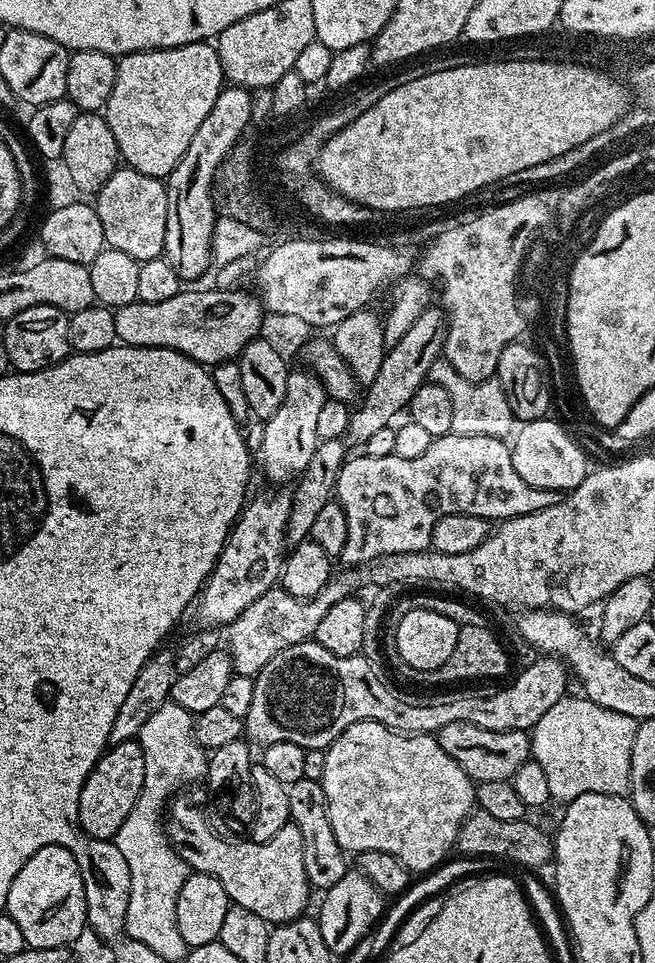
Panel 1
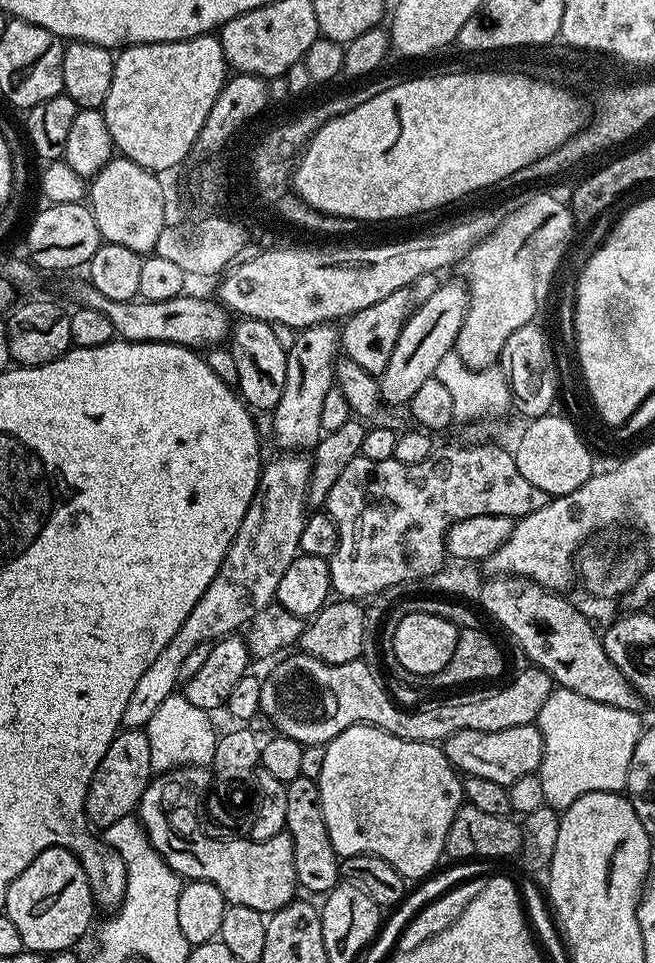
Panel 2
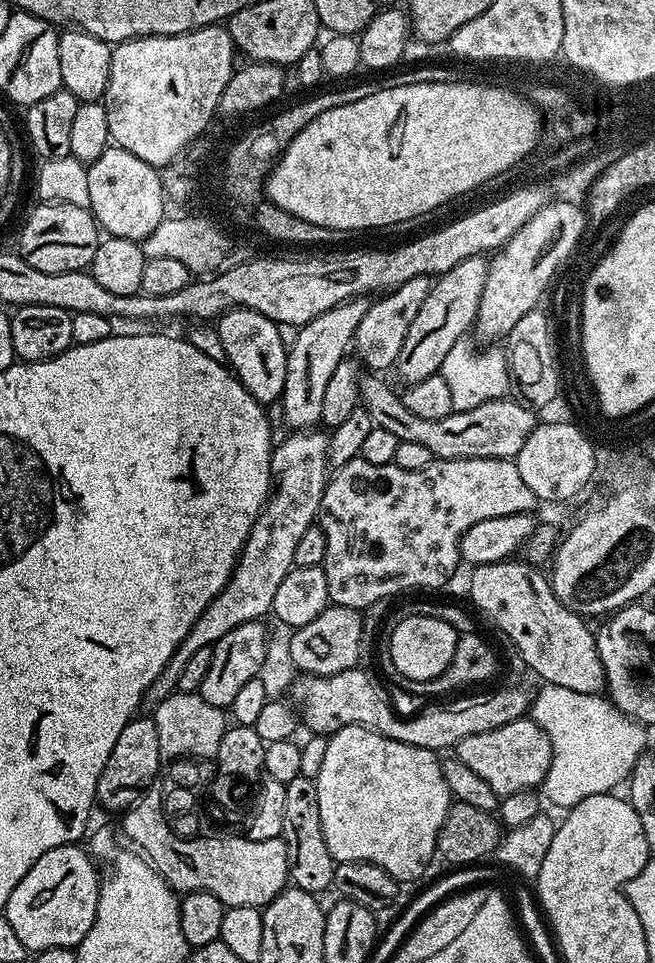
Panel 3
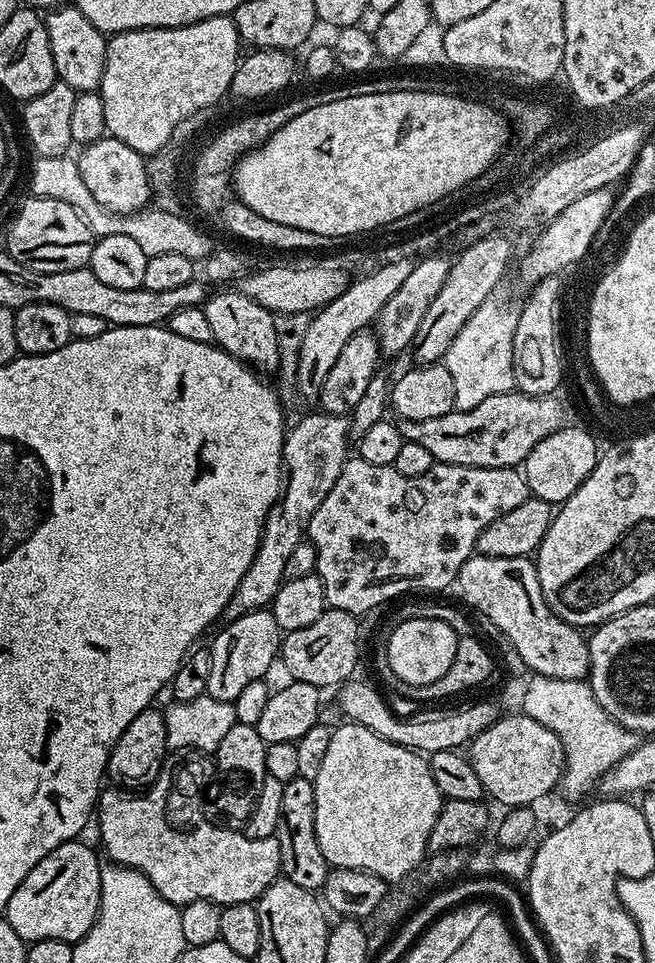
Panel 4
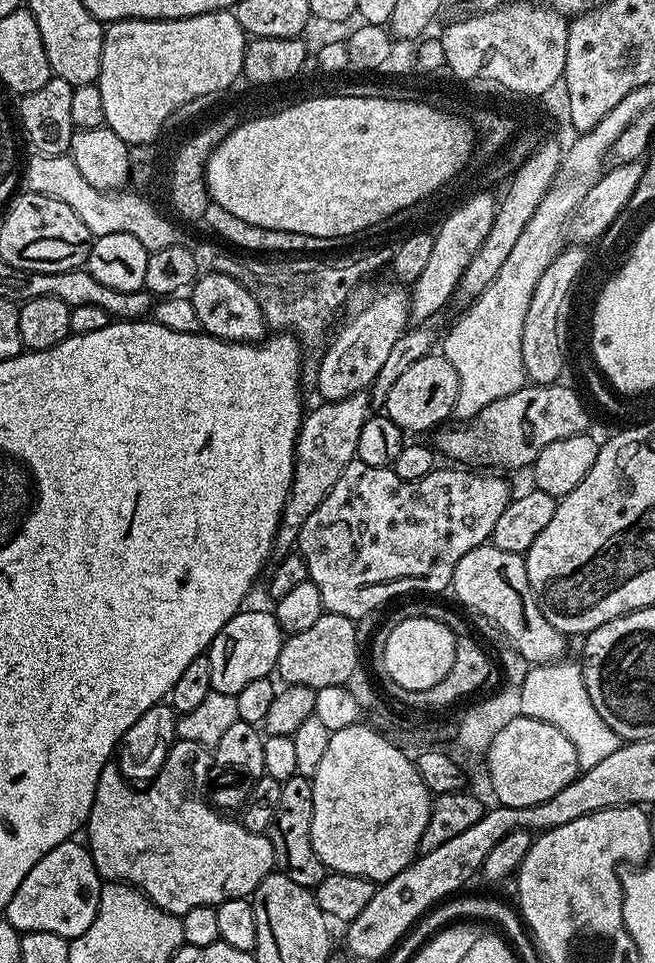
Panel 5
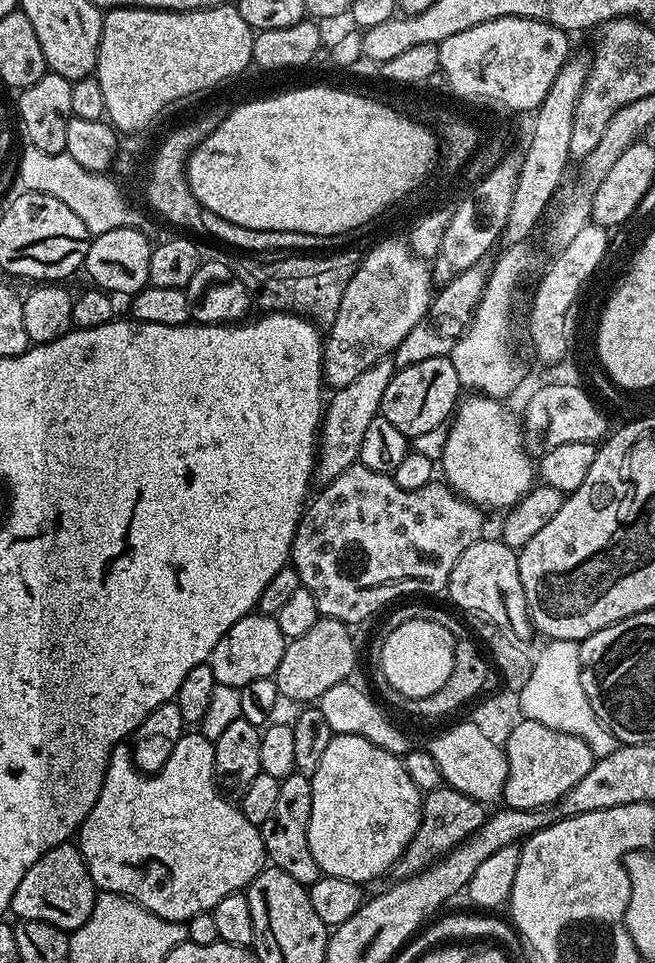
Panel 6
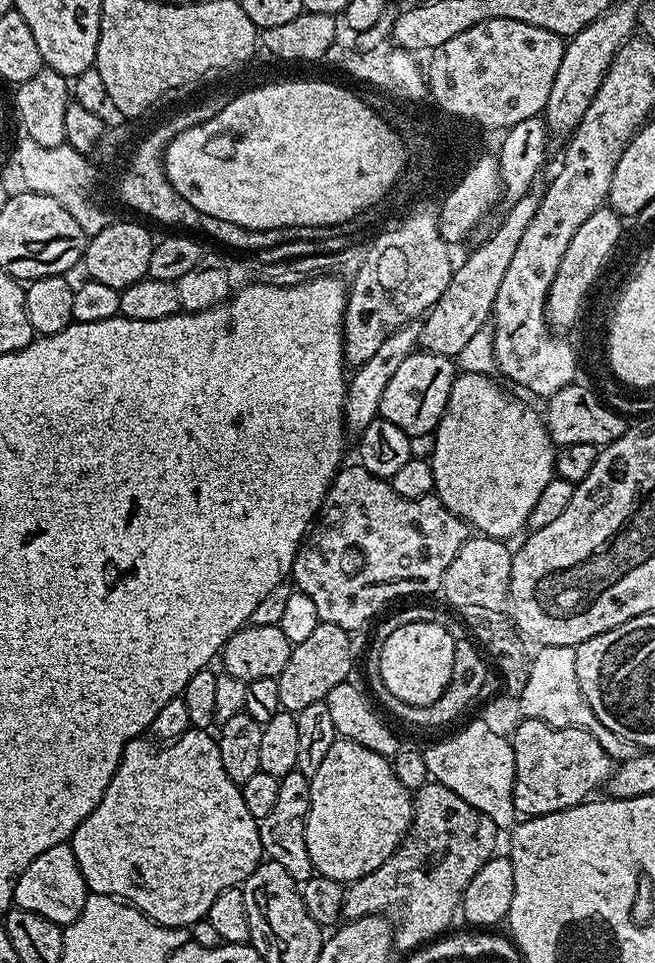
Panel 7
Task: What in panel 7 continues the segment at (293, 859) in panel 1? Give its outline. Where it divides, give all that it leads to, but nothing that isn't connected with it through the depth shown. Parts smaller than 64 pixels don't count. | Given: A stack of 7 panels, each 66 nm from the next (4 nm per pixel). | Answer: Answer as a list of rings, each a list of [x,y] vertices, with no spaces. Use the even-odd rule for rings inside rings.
[[[193,727],[163,746],[157,746],[148,738],[137,738],[127,744],[114,778],[110,778],[110,786],[106,786],[106,794],[102,794],[102,802],[98,802],[95,810],[76,827],[70,843],[74,850],[74,858],[78,858],[78,870],[82,870],[82,878],[89,893],[97,896],[115,896],[140,912],[145,912],[154,922],[167,928],[191,929],[193,924],[207,917],[214,898],[218,898],[222,890],[241,887],[244,880],[250,878],[250,874],[254,874],[254,870],[265,859],[259,823],[252,817],[250,810],[246,810],[246,802],[242,802],[240,785],[232,781],[230,774],[226,774],[226,766],[222,766],[222,754],[217,737],[211,731]]]

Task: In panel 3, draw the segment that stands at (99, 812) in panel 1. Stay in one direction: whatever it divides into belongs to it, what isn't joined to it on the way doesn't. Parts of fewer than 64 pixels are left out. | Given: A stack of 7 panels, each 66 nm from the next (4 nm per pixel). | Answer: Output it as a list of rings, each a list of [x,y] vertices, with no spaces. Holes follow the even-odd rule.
[[[137,715],[128,721],[126,726],[122,726],[122,734],[118,734],[118,742],[114,742],[114,750],[110,750],[110,758],[106,758],[106,766],[102,766],[102,774],[98,778],[96,787],[96,804],[104,807],[108,812],[123,813],[132,807],[142,795],[142,790],[155,780],[162,767],[162,757],[158,746],[158,730],[152,720],[151,715]]]

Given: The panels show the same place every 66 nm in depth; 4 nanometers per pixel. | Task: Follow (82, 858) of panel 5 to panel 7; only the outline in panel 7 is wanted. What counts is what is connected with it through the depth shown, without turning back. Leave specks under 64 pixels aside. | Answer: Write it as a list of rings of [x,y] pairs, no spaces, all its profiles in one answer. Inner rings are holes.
[[[65,842],[45,848],[42,854],[34,858],[34,862],[30,862],[30,866],[26,866],[24,873],[18,878],[12,899],[15,907],[30,910],[63,926],[79,918],[89,894],[82,878],[82,870],[78,870],[78,858],[74,858],[71,843]]]

